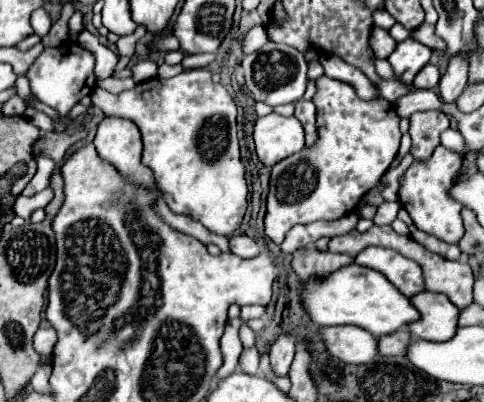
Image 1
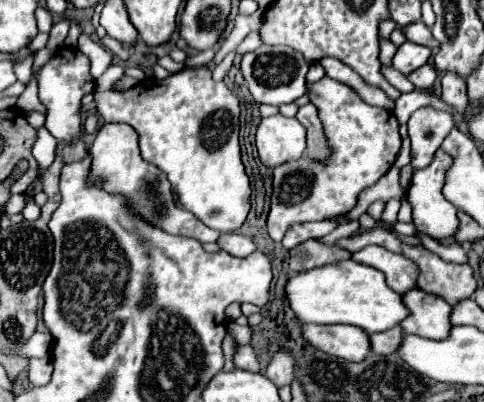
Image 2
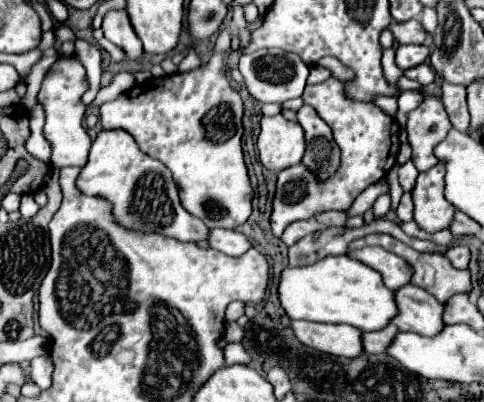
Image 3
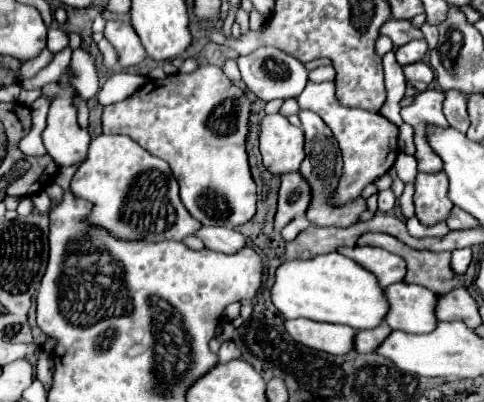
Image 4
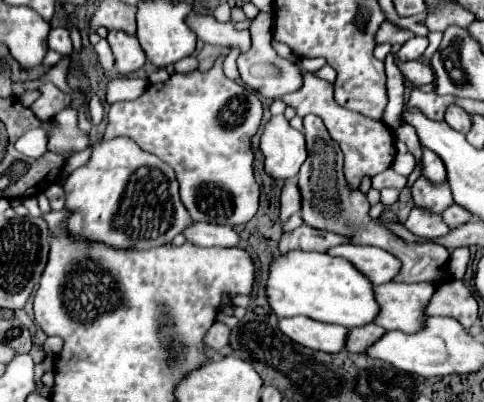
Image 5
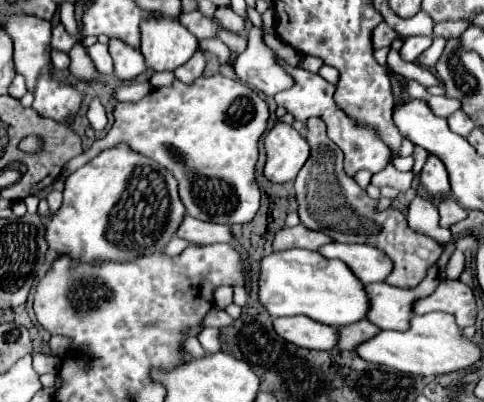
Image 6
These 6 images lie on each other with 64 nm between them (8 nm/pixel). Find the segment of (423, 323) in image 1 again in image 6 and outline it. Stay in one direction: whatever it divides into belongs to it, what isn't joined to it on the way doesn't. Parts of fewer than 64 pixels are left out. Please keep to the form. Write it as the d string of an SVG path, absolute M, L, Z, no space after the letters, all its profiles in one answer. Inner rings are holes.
M457 242L451 243L444 250L444 254L440 256L440 260L428 270L428 276L416 286L416 288L396 288L396 286L390 286L386 282L376 282L376 284L366 284L366 292L368 292L368 300L370 300L370 306L368 306L368 320L372 324L376 324L378 328L382 330L406 330L408 328L408 320L412 316L412 302L416 298L422 298L422 296L428 296L432 292L432 288L436 288L444 278L446 278L446 264L448 264L448 258L450 258L452 249L456 247Z

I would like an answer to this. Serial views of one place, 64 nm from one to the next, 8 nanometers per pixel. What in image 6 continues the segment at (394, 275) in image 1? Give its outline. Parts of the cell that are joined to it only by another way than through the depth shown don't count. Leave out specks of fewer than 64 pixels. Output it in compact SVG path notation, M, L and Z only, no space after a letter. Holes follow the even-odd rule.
M330 242L324 244L318 252L326 258L338 258L348 264L348 268L356 274L362 284L382 282L392 270L392 262L388 260L388 256L374 246Z

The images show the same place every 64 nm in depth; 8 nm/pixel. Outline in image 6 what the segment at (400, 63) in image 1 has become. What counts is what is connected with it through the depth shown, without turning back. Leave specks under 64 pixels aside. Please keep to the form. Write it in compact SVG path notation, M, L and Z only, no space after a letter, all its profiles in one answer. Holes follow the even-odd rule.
M408 36L408 38L404 38L404 46L400 50L400 56L408 62L414 62L430 44L432 44L430 36Z

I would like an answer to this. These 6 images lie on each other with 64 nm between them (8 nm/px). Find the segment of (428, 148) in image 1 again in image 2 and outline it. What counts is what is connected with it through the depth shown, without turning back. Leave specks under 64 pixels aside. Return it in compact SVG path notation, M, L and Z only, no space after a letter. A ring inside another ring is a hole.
M432 106L416 110L408 120L408 136L412 140L412 166L416 170L426 168L432 160L436 150L440 148L442 140L454 128L452 116L448 112L436 110Z

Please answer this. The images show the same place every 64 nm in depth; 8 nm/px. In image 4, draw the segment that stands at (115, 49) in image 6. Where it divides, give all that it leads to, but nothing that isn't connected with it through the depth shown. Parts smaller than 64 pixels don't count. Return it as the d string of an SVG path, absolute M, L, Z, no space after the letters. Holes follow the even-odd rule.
M106 22L104 38L116 48L120 68L130 68L140 64L146 58L146 52L130 24L122 22Z

